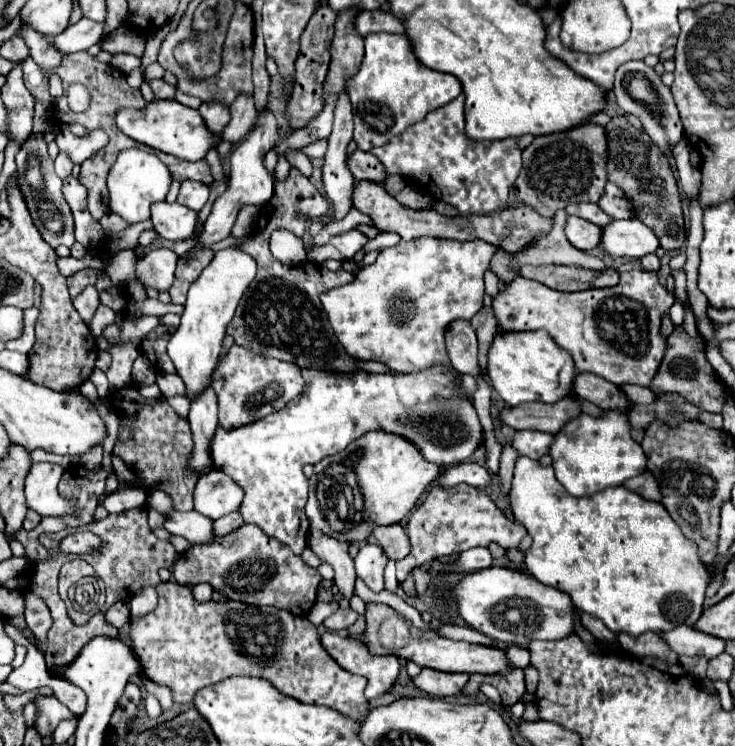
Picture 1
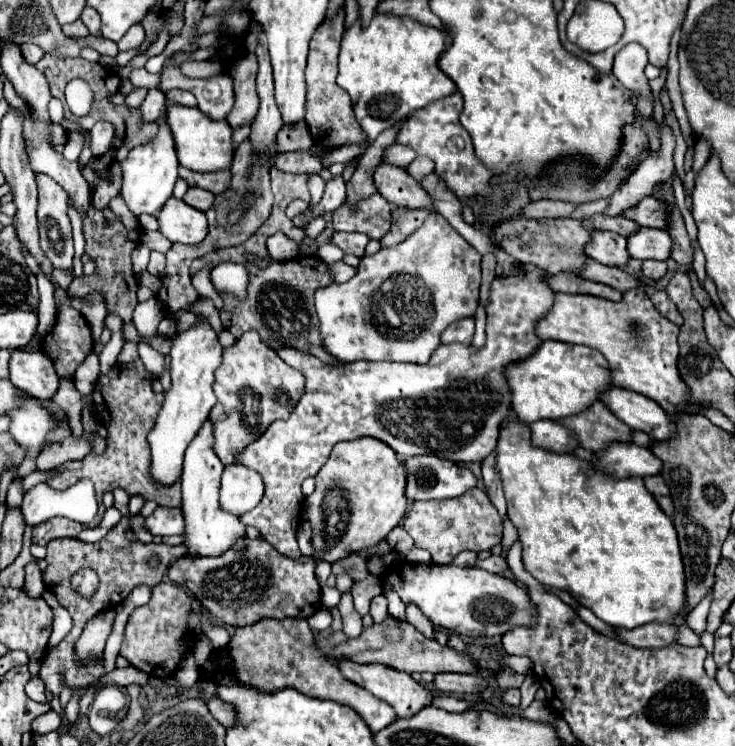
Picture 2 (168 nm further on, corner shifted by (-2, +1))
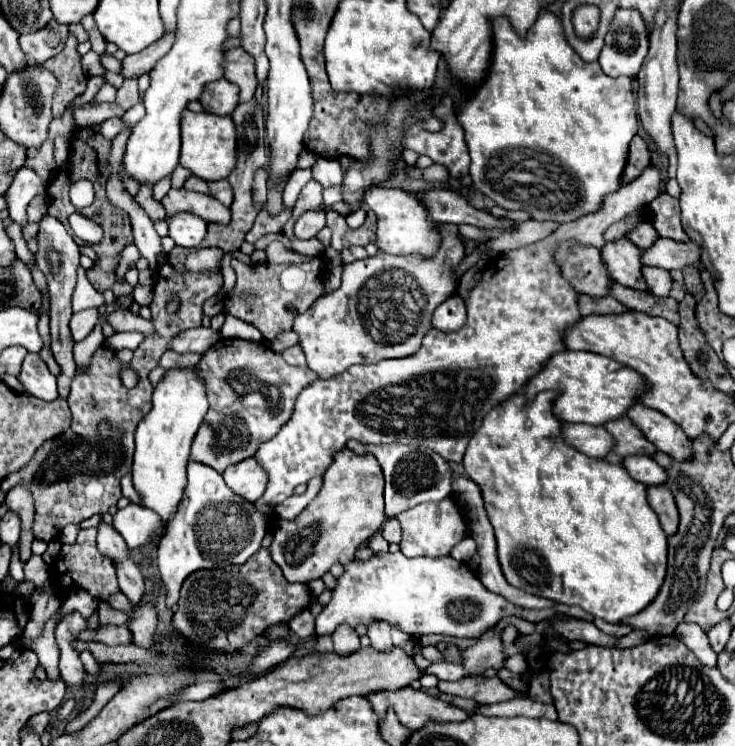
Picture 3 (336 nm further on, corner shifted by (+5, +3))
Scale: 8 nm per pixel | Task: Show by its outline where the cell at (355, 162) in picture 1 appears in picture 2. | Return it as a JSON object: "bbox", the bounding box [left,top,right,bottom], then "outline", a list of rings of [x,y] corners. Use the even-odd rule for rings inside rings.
{"bbox":[373,164,435,210],"outline":[[[379,164],[373,178],[381,196],[395,206],[403,206],[407,210],[423,210],[423,208],[433,210],[435,208],[427,190],[403,168]]]}

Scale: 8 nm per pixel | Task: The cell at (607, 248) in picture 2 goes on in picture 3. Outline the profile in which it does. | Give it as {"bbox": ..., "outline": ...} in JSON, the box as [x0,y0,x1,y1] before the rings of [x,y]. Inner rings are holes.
{"bbox":[600,238,646,290],"outline":[[[618,238],[614,242],[606,242],[600,254],[604,258],[604,266],[608,266],[608,274],[612,280],[634,290],[646,290],[646,284],[640,272],[642,268],[640,248],[636,248],[626,238]]]}

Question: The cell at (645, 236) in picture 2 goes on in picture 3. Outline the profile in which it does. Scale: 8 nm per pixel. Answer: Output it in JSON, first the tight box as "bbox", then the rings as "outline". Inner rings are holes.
{"bbox":[640,238,700,270],"outline":[[[658,238],[648,250],[642,250],[640,260],[648,266],[680,270],[684,266],[696,266],[696,262],[700,260],[700,248],[694,242],[682,244],[676,240]]]}

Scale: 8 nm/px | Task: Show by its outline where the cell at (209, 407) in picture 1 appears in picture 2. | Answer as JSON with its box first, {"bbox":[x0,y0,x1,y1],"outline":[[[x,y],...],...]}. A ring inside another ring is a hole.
{"bbox":[181,420,247,556],"outline":[[[207,420],[207,424],[203,424],[203,428],[199,430],[199,436],[195,436],[195,440],[185,450],[181,476],[181,512],[185,520],[185,532],[181,544],[187,548],[187,556],[221,556],[231,550],[239,538],[247,536],[247,526],[241,522],[241,518],[223,510],[219,504],[219,484],[225,466],[215,456],[211,442],[211,422]]]}

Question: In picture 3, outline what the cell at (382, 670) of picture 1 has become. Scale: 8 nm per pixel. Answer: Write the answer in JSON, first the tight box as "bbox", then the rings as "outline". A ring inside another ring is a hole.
{"bbox":[364,686,468,730],"outline":[[[404,686],[400,690],[380,690],[376,694],[366,694],[364,696],[374,712],[382,718],[384,712],[388,708],[394,708],[398,720],[408,728],[408,730],[418,730],[422,728],[428,718],[434,720],[442,720],[442,722],[462,722],[468,718],[468,714],[458,708],[452,706],[446,700],[440,700],[424,690],[414,690],[412,686]]]}

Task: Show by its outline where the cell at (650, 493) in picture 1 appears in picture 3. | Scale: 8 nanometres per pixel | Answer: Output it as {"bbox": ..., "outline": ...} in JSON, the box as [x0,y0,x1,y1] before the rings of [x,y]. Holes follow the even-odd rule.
{"bbox":[648,484,678,536],"outline":[[[660,484],[660,486],[648,486],[648,502],[656,510],[660,524],[664,532],[670,536],[678,530],[678,510],[672,498],[672,492]]]}

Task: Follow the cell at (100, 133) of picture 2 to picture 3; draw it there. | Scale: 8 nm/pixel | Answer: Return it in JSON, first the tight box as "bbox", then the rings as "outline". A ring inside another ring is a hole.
{"bbox":[100,118,124,140],"outline":[[[110,118],[110,120],[104,120],[102,124],[100,124],[100,134],[102,134],[102,138],[106,138],[106,140],[112,140],[120,130],[122,130],[122,126],[124,126],[124,122],[120,120],[120,118]]]}

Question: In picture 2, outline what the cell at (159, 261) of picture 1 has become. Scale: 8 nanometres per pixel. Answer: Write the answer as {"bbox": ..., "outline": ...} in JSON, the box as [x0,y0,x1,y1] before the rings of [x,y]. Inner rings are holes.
{"bbox":[147,252,165,276],"outline":[[[151,252],[151,260],[149,260],[149,266],[147,266],[147,272],[153,274],[153,276],[161,276],[163,268],[165,268],[165,254]]]}

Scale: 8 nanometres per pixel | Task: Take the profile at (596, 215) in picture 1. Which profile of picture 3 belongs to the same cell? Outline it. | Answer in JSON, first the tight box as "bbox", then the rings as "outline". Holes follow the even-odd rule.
{"bbox":[626,222,658,250],"outline":[[[638,222],[636,226],[634,226],[634,230],[630,230],[628,234],[626,234],[626,238],[630,240],[630,242],[634,242],[640,250],[646,250],[648,246],[652,246],[652,242],[658,238],[658,234],[656,234],[656,230],[652,228],[652,224],[650,222]]]}

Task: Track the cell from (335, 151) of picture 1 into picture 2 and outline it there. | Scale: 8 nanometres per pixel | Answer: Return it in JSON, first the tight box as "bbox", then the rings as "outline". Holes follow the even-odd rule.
{"bbox":[303,176,345,224],"outline":[[[335,176],[335,178],[331,178],[331,182],[327,182],[321,202],[317,206],[311,206],[307,212],[303,212],[305,224],[323,216],[325,212],[333,212],[343,202],[345,202],[345,182],[341,176]]]}

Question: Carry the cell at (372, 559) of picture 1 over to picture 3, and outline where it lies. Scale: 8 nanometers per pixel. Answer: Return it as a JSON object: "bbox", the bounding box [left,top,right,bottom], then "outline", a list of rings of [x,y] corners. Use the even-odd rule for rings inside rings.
{"bbox":[368,622,392,650],"outline":[[[370,622],[368,624],[368,638],[372,640],[372,646],[376,650],[390,650],[392,640],[390,640],[390,624],[388,622]]]}

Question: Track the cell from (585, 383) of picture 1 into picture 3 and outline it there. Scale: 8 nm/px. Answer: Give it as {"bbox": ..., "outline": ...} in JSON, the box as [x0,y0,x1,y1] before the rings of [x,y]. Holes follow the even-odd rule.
{"bbox":[626,402,692,460],"outline":[[[638,402],[626,416],[658,450],[666,452],[670,458],[688,460],[692,456],[692,440],[668,416]]]}

